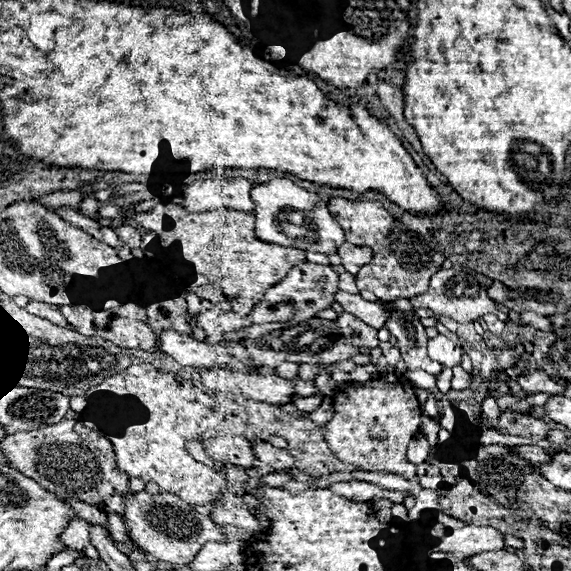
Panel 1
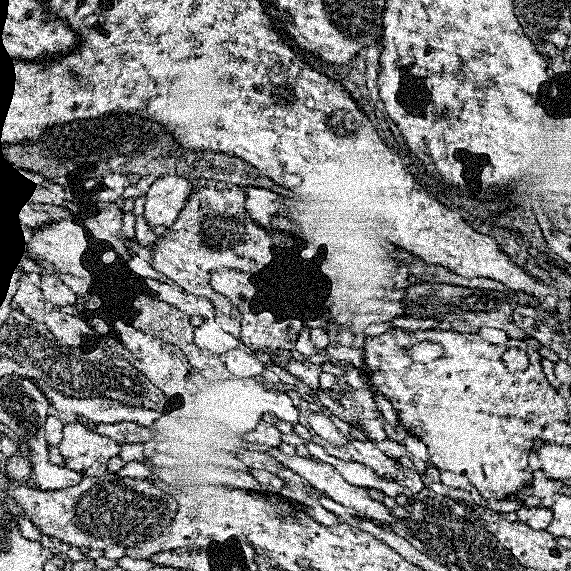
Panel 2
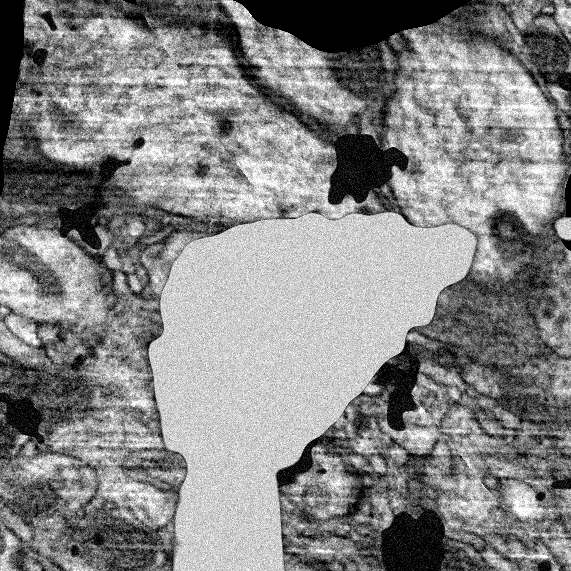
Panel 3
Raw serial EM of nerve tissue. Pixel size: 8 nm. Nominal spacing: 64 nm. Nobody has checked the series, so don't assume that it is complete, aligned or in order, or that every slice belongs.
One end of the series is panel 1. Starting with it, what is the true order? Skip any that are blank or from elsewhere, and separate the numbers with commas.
1, 3, 2

